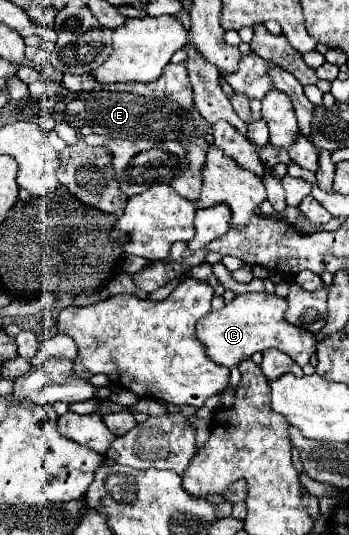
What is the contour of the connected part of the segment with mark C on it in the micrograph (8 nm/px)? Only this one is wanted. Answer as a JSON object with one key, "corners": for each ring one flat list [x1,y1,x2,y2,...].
{"corners":[[268,292,240,294,222,310,210,312,208,318,198,322,196,336,200,342,204,342,210,359,226,368,238,366,254,352,264,352,268,348,276,348,288,354,298,366,306,366,310,358,316,354,316,336,294,324,288,324,284,320,286,308,288,302,276,294,268,294]]}

